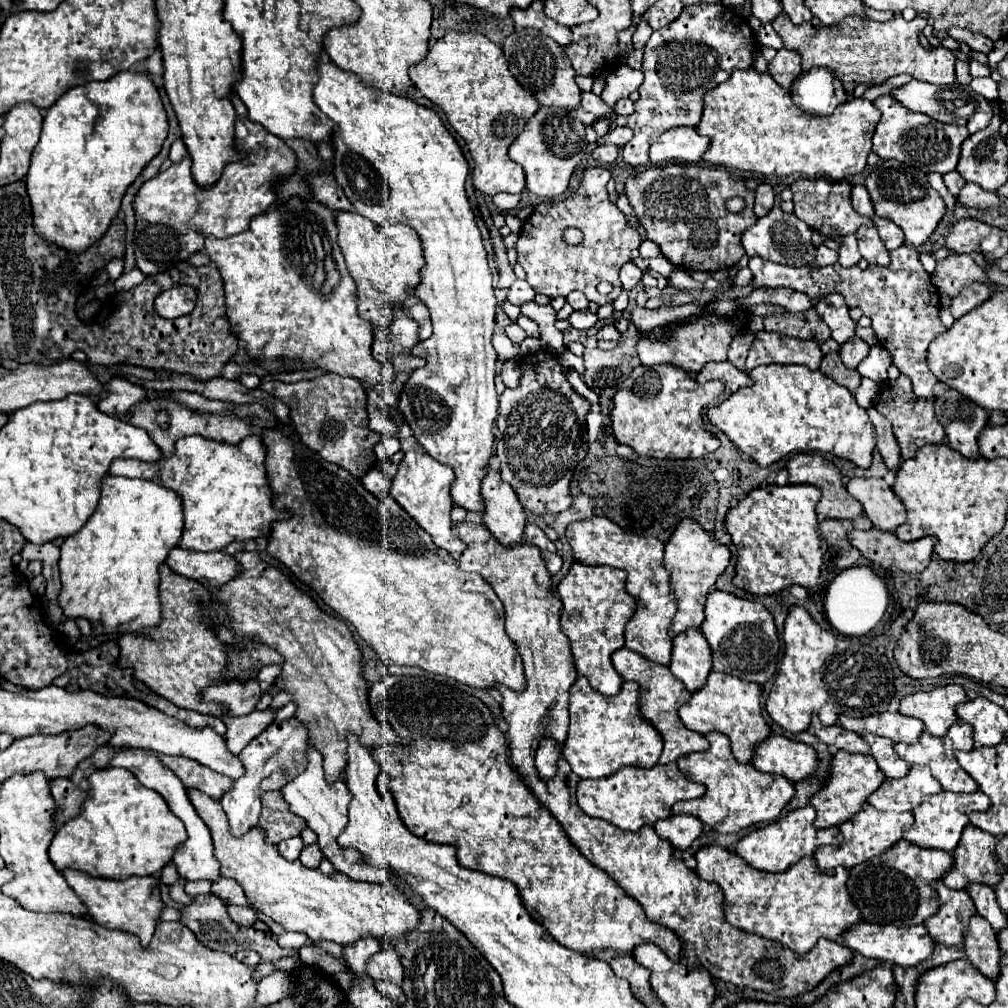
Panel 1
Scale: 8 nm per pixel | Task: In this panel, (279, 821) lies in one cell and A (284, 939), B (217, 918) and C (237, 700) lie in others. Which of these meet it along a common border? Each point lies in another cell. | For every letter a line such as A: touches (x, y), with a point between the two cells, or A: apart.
A: apart
B: apart
C: apart

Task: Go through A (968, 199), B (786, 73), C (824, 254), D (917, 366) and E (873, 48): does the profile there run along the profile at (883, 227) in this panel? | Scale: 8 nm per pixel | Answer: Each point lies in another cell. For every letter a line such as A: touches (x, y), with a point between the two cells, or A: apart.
A: apart
B: apart
C: apart
D: touches (897, 247)
E: apart

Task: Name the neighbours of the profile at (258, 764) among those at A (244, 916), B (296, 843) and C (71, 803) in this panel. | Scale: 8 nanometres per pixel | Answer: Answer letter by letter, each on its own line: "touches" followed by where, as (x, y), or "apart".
A: apart
B: apart
C: apart

